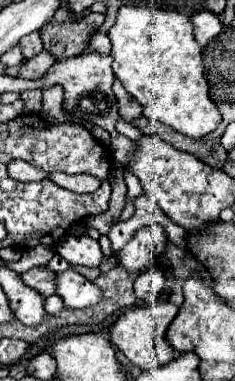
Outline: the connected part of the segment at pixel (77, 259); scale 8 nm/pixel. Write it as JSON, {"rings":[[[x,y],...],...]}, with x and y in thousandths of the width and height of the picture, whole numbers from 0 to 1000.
{"rings":[[[285,614],[251,630],[234,656],[311,698],[413,703],[438,682],[438,661],[421,651],[421,635],[404,635],[379,619],[294,619]]]}

